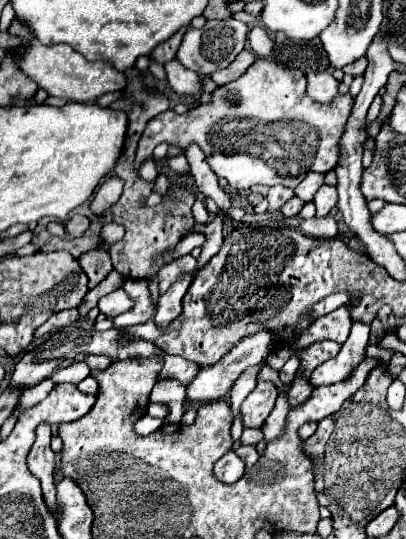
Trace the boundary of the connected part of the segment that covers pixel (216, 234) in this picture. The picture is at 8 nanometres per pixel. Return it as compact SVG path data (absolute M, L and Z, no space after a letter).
M218 212L216 214L216 218L210 222L210 224L206 224L206 230L204 230L204 234L206 234L206 240L204 240L204 244L202 244L202 252L200 252L200 256L198 256L198 268L202 268L202 266L206 266L208 264L208 260L222 248L222 220L226 218L226 214L224 212Z

